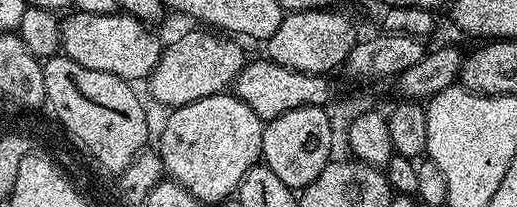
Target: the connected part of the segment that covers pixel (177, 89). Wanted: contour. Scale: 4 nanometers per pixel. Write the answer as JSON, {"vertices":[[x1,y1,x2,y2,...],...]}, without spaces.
{"vertices":[[213,31,203,32,207,33,185,33,178,41,173,41,170,45,168,42,162,48,161,58,147,78,147,86,149,85,159,104,176,107,207,99,216,93,224,93,241,74,247,54,236,45,238,42]]}

